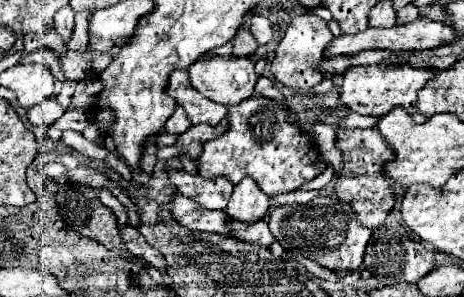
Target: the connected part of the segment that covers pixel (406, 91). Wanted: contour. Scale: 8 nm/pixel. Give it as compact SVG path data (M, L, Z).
M403 62L399 66L393 64L357 66L357 68L349 68L343 74L339 100L347 110L357 114L369 114L369 116L381 116L395 106L403 106L407 108L407 112L411 112L415 122L423 122L425 118L417 112L417 92L427 84L429 78L431 72L427 72L425 68L411 68L409 62Z

